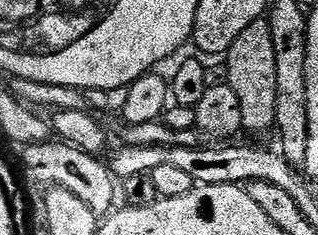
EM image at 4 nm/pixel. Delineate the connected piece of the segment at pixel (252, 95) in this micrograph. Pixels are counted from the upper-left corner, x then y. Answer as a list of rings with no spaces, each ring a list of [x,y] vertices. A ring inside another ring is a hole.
[[[264,17],[247,24],[231,44],[227,55],[229,78],[227,85],[235,88],[239,108],[243,108],[243,127],[253,134],[272,131],[275,120],[275,43],[271,41],[271,28]]]

